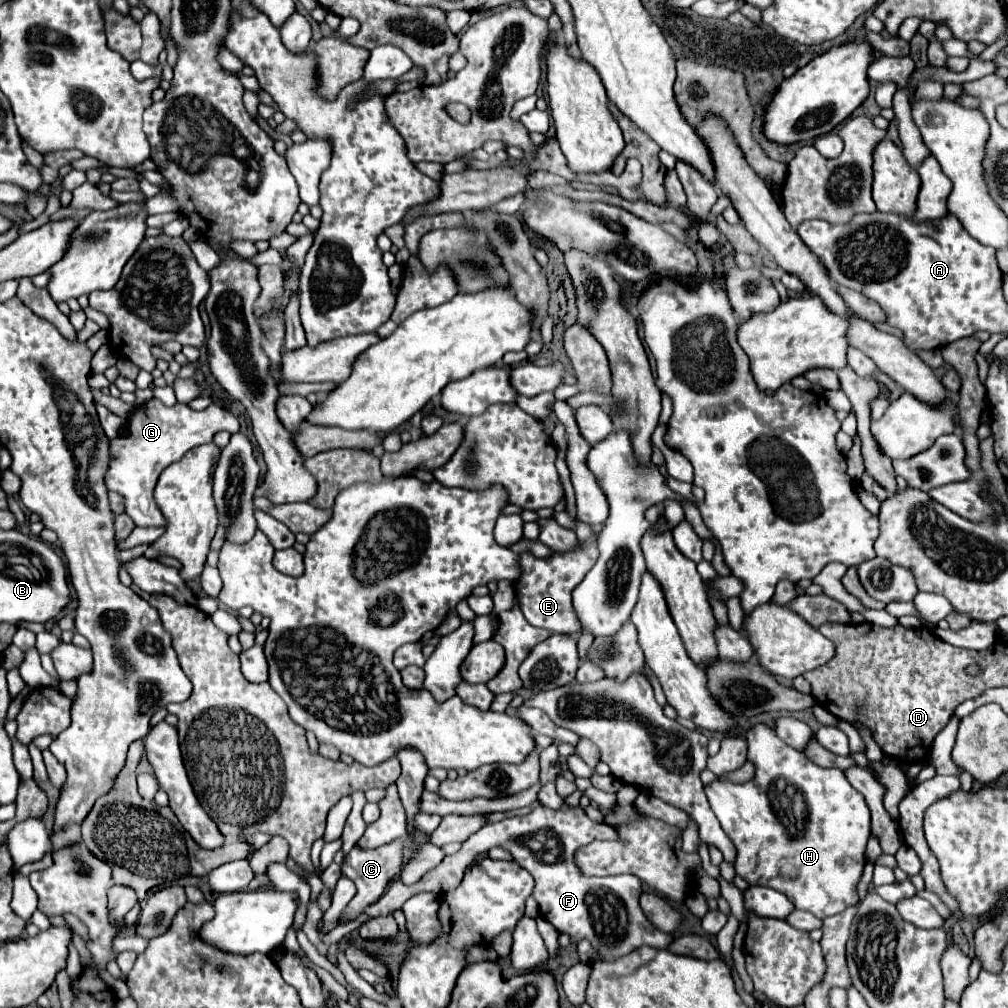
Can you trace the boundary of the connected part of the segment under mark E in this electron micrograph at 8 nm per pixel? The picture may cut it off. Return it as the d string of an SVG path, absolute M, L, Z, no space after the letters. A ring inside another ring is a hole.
M581 545L579 549L559 555L553 553L549 559L535 559L531 553L521 553L521 567L523 573L521 577L513 583L521 611L525 619L541 629L547 629L549 633L559 633L559 635L575 635L581 631L581 621L573 609L571 593L573 589L583 581L585 573L595 565L597 557L597 547L595 545Z

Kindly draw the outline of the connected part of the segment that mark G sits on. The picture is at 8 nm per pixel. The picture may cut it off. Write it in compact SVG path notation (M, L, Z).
M153 397L147 403L143 403L137 409L133 409L131 417L127 419L125 431L117 439L113 439L109 443L109 469L105 473L105 485L107 485L109 491L115 491L115 493L123 495L125 513L133 519L133 523L137 527L165 527L167 525L161 509L157 507L157 503L153 499L153 489L157 485L157 479L159 479L161 471L167 465L179 461L189 449L205 445L205 443L211 443L211 439L213 439L213 435L217 431L237 433L239 431L239 421L237 421L237 417L233 413L229 413L227 409L223 409L223 407L215 405L215 403L211 403L205 411L193 411L189 405L181 405L181 403L175 403L173 407L165 407L159 399Z

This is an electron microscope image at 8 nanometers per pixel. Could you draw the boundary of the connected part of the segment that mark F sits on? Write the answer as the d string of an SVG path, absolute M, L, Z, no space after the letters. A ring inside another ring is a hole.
M563 805L559 811L553 811L549 807L535 807L529 815L515 815L507 817L499 823L487 823L479 833L473 833L461 847L459 853L445 857L435 869L425 873L415 885L405 885L403 881L395 879L387 893L373 905L367 905L363 909L365 915L387 915L403 907L403 903L421 893L445 893L449 889L455 889L461 883L461 875L471 867L473 861L477 861L483 853L487 853L491 847L501 845L511 851L513 859L519 861L533 877L535 877L535 891L533 897L539 903L541 915L559 931L567 933L573 943L579 943L581 939L587 939L593 949L599 953L605 961L615 961L631 951L635 951L641 945L649 945L655 949L667 949L673 941L673 935L659 931L657 927L647 921L639 907L639 895L643 893L643 883L635 875L617 875L617 877L583 877L577 871L577 865L573 861L575 849L595 841L595 839L617 839L617 831L611 825L595 823L591 821L581 807L571 809Z

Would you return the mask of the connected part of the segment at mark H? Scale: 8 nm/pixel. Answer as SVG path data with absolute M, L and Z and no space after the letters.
M755 725L747 733L749 761L755 761L755 777L747 783L715 779L705 785L705 795L723 831L737 849L733 867L749 885L765 885L781 891L795 909L809 911L819 919L837 915L859 903L857 883L863 875L865 845L871 835L871 815L867 803L851 789L843 771L825 769L809 761L801 751L781 741L767 725Z

